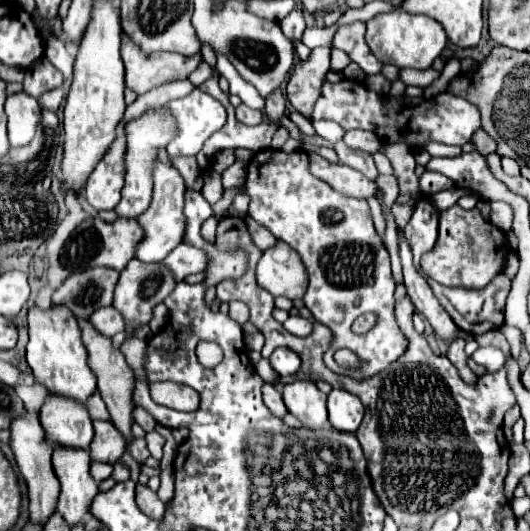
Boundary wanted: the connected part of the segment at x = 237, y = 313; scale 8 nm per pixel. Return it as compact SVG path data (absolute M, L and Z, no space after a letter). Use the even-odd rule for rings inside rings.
M228 302L230 304L230 316L244 324L248 320L248 306L244 302Z

